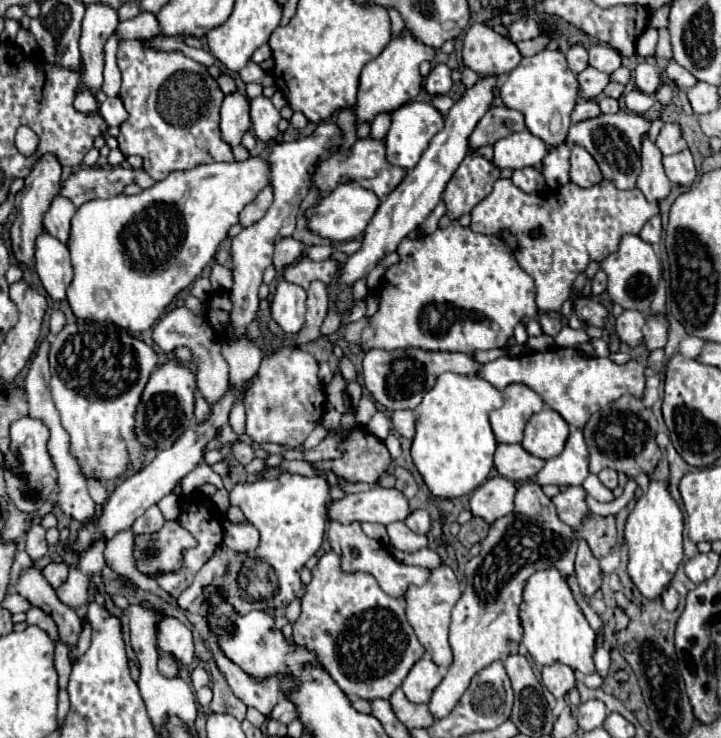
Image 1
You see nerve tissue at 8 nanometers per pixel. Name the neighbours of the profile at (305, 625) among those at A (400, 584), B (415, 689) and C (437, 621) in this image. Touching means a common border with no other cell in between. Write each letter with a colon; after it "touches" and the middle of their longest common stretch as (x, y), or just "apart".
A: touches (366, 572)
B: touches (410, 668)
C: touches (412, 627)

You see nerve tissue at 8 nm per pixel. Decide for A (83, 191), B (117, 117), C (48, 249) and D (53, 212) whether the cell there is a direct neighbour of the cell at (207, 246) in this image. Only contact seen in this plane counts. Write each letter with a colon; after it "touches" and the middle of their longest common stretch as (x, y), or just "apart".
A: touches (98, 198)
B: apart
C: touches (71, 269)
D: touches (70, 225)

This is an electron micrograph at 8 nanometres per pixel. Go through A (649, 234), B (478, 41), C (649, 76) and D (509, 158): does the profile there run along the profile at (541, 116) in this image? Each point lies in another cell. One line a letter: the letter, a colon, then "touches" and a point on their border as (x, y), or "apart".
A: apart
B: touches (512, 69)
C: apart
D: touches (538, 138)

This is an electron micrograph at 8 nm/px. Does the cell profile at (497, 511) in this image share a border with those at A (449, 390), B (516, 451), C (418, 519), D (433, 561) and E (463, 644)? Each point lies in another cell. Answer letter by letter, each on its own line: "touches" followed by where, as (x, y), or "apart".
A: touches (476, 487)
B: touches (508, 478)
C: apart
D: apart
E: touches (513, 506)

